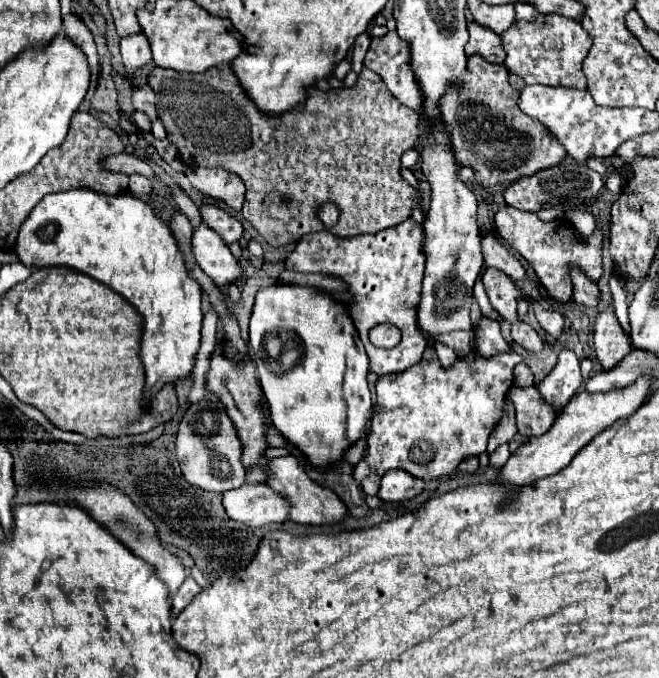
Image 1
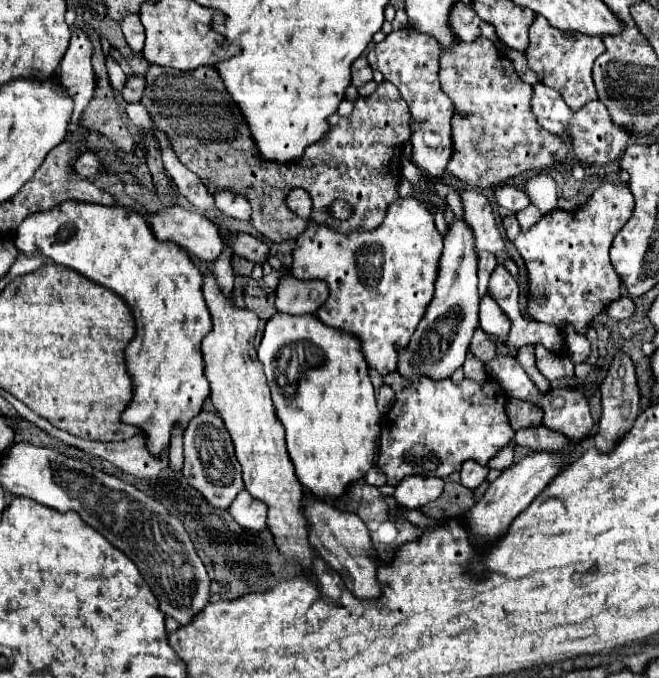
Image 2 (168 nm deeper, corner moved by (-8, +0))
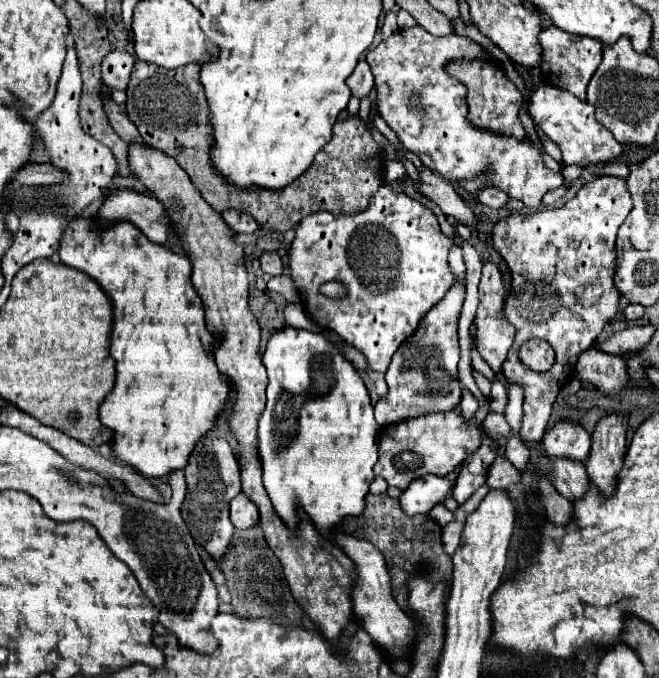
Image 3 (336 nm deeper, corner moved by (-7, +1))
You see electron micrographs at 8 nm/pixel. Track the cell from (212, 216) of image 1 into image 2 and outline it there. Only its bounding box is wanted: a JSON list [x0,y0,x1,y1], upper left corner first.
[229,234,269,264]

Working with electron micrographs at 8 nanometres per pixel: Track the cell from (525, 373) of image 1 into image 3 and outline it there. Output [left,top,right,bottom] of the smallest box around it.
[492,177,632,441]

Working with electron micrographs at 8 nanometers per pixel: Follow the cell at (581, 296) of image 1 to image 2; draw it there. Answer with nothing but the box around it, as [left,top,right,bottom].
[605,296,635,320]

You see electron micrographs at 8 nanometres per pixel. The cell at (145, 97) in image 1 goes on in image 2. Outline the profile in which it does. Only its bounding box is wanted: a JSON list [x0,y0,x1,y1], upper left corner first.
[121,76,145,102]

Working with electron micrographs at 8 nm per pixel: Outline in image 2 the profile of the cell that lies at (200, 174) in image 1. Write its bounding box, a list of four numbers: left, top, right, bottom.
[215,190,251,220]

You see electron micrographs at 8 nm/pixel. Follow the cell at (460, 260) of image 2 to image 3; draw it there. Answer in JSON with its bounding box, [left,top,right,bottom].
[374,279,466,425]

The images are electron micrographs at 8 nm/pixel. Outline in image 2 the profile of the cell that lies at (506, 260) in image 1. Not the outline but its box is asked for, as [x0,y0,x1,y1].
[461,190,505,256]

